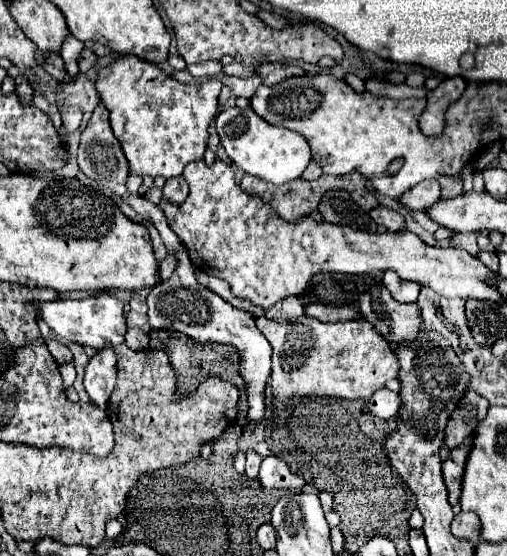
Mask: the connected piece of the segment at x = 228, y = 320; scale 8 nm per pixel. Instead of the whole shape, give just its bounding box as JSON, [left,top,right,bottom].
[147,261,271,423]

